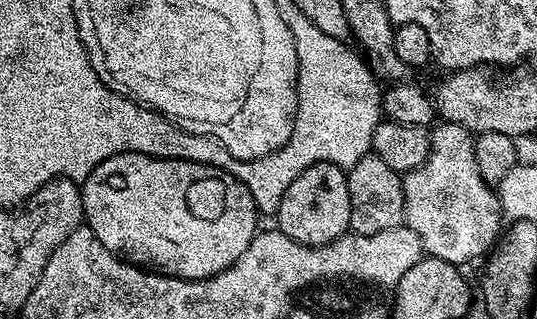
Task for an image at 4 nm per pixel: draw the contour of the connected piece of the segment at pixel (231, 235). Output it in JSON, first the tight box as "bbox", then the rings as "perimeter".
{"bbox":[80,152,260,282],"perimeter":[[[136,152],[117,154],[101,162],[84,179],[80,189],[82,191],[82,216],[85,225],[90,227],[96,240],[100,240],[100,244],[104,244],[104,248],[108,248],[113,254],[117,254],[125,261],[133,262],[135,266],[153,268],[157,273],[166,274],[170,278],[187,278],[193,282],[199,282],[201,278],[211,278],[224,272],[228,267],[238,262],[240,256],[244,256],[248,244],[252,244],[255,234],[259,233],[260,230],[260,225],[258,226],[260,215],[252,200],[252,192],[248,192],[246,185],[240,180],[236,180],[236,176],[232,176],[227,170],[221,170],[215,166],[205,166],[202,162],[189,162],[179,158],[153,158],[147,154],[137,154]]]}

